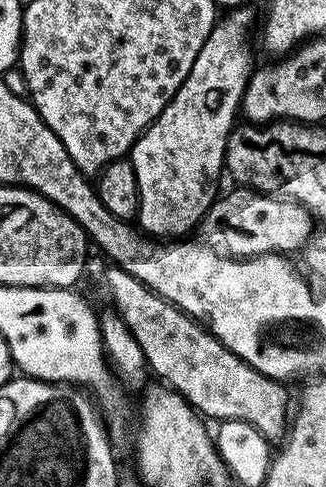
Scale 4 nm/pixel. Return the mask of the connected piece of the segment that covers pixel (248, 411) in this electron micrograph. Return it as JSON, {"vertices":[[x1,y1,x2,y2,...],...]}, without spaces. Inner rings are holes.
{"vertices":[[118,267,108,268,108,273,103,277,103,285,107,288,107,293,111,296,110,304,119,313,121,319,125,321,125,326,129,327,129,331,132,332,133,338,140,344,141,351,144,352,144,359,146,361,146,367,152,374,155,373,160,382,166,383,170,388,174,389,175,392,179,393,189,402,196,411,198,411,204,418,218,419,219,421,244,421,249,423,253,427,257,427,257,431,261,431,261,435,265,435,268,441,275,443,280,440,286,434,289,428,289,409,287,413,287,393,282,384,273,380,271,377,266,377,261,371,257,371,249,363,245,363,237,355,233,355,233,351,229,351,229,347,225,347,221,342,218,341,214,335,211,334,210,329,204,327,196,318,186,314,177,305,171,304,171,302,165,300,161,295,157,295,153,292,148,285,138,281,133,275,129,275,125,270]]}

